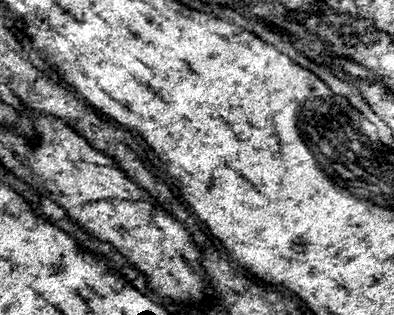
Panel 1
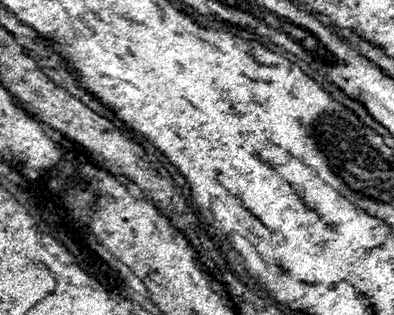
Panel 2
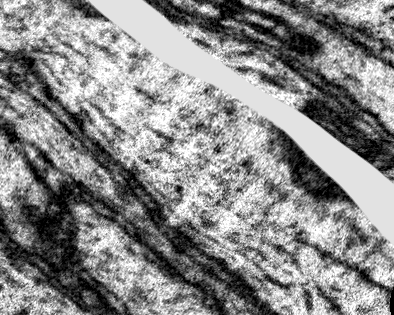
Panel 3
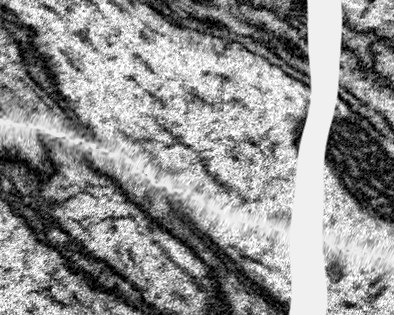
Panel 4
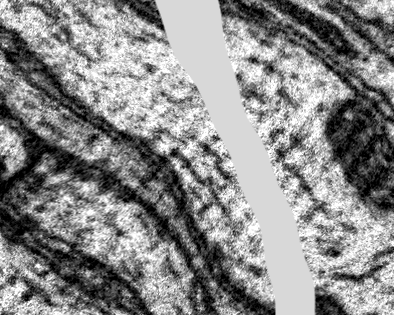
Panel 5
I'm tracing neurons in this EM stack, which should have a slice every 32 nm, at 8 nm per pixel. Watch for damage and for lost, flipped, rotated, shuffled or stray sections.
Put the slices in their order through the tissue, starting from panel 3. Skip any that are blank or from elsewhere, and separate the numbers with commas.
3, 2, 5, 4, 1

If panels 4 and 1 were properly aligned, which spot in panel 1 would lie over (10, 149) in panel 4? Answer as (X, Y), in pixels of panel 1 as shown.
(6, 127)

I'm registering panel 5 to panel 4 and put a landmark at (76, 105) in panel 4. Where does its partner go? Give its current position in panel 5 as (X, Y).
(82, 104)

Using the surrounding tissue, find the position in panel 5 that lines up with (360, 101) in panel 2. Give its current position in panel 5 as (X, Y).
(380, 93)

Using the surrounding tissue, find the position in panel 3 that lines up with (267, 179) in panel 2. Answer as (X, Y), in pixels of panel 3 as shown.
(229, 205)

